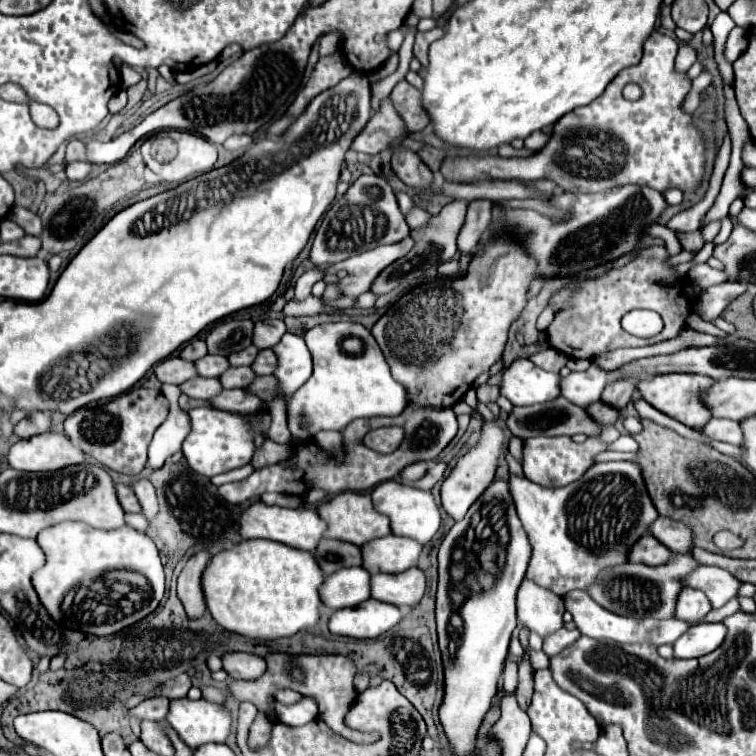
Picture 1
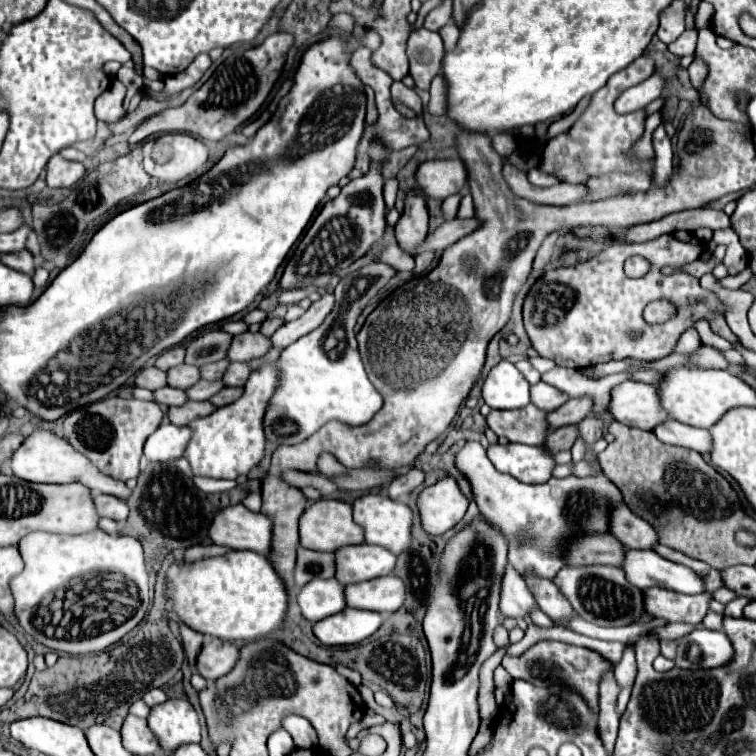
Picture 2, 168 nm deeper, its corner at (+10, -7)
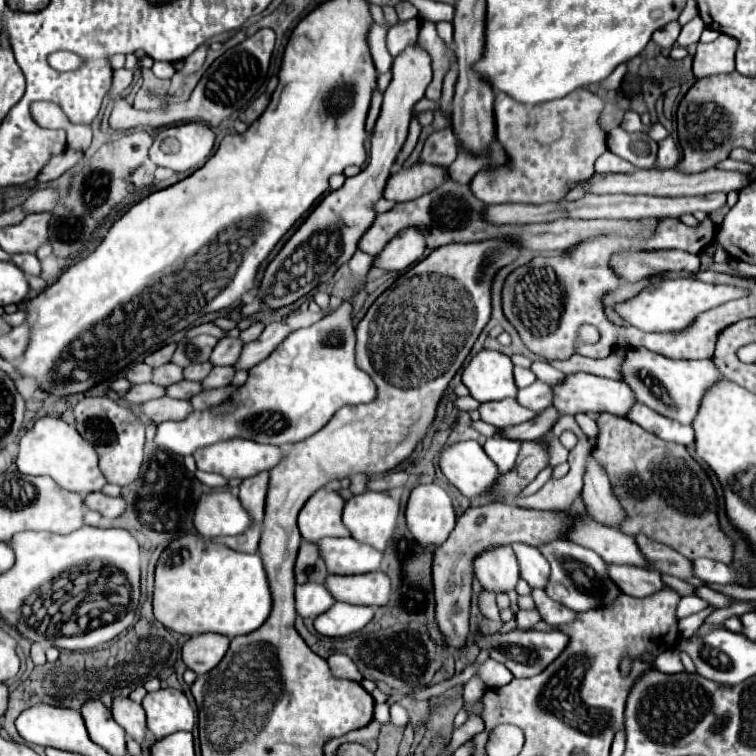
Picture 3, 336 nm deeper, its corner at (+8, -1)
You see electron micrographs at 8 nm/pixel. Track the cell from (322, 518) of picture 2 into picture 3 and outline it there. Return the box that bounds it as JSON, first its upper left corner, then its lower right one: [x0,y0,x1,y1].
[298,489,350,543]

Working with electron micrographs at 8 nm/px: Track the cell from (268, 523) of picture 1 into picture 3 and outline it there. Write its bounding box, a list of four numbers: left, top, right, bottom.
[194,491,252,539]

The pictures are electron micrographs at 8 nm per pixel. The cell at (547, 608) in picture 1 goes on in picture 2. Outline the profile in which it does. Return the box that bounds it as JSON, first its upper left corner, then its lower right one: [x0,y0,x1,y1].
[500,563,536,617]

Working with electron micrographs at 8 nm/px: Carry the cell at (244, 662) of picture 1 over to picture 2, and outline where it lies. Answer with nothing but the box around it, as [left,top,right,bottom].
[196,639,238,681]

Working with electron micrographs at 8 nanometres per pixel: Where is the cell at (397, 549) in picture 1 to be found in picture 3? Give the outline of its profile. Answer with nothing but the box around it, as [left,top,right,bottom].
[318,537,382,575]

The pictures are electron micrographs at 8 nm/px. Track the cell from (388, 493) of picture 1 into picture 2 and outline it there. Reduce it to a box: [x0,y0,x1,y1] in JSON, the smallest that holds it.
[352,493,412,555]

